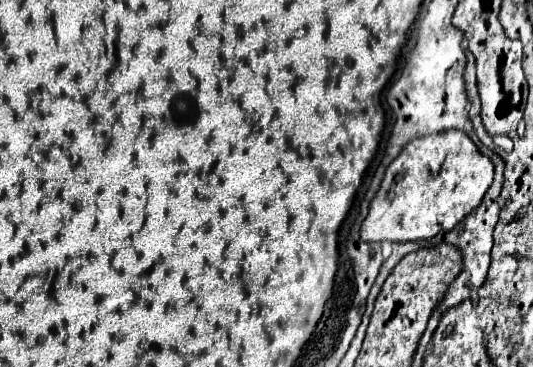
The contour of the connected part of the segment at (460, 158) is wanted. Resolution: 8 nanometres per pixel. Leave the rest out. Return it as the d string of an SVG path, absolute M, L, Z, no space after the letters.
M442 131L434 135L424 135L412 139L402 153L386 169L384 181L372 199L370 213L362 225L362 239L366 243L384 243L384 241L414 241L430 239L438 233L450 231L458 221L462 221L476 205L480 205L484 193L492 185L494 163L484 157L476 143L464 131Z

